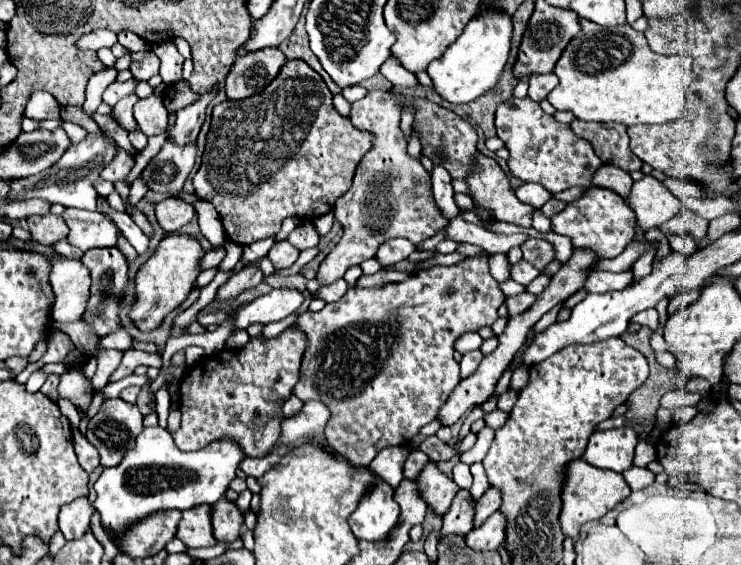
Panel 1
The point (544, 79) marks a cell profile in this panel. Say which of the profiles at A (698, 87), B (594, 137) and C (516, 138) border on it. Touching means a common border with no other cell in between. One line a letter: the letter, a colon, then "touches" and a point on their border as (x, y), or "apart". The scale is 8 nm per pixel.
A: touches (556, 85)
B: apart
C: touches (532, 99)

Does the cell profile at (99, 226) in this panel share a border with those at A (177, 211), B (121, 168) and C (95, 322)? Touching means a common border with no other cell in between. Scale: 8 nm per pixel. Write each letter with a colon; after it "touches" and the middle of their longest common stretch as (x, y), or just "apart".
A: apart
B: apart
C: touches (99, 247)

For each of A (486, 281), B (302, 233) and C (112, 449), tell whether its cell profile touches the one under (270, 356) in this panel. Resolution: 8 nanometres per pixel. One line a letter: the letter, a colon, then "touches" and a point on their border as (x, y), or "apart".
A: touches (303, 354)
B: apart
C: apart

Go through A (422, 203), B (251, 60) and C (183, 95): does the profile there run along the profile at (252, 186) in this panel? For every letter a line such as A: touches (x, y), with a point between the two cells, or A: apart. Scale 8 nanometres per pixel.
A: touches (361, 158)
B: touches (262, 89)
C: apart

